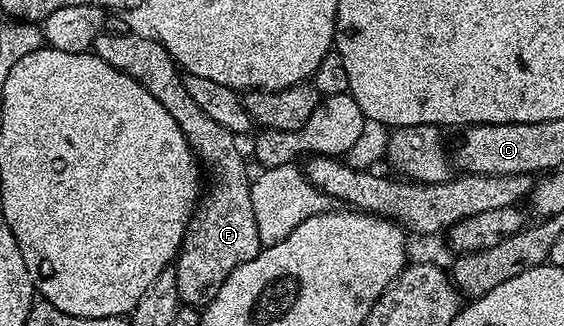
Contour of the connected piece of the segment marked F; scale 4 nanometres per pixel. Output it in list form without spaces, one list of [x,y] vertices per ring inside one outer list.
[[[104,32],[96,39],[94,54],[102,58],[102,62],[114,66],[114,70],[134,78],[134,82],[141,84],[147,92],[154,94],[154,98],[158,98],[158,102],[162,102],[162,106],[166,106],[166,114],[178,122],[193,153],[206,169],[207,179],[208,176],[212,179],[212,192],[203,193],[174,261],[181,305],[202,310],[216,297],[218,290],[222,290],[222,282],[226,282],[226,278],[230,278],[238,266],[250,262],[260,253],[262,245],[257,219],[254,218],[253,203],[250,202],[250,174],[248,176],[248,168],[236,149],[237,137],[218,126],[218,122],[214,122],[214,118],[205,114],[198,107],[198,102],[190,98],[176,61],[159,40],[148,36]]]

